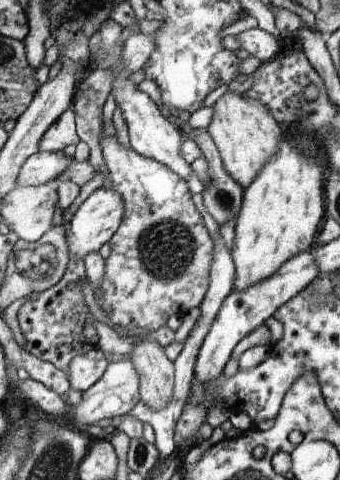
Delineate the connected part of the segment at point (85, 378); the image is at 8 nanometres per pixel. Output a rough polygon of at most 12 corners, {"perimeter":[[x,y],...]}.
{"perimeter":[[97,348],[75,356],[70,388],[85,392],[108,367]]}

